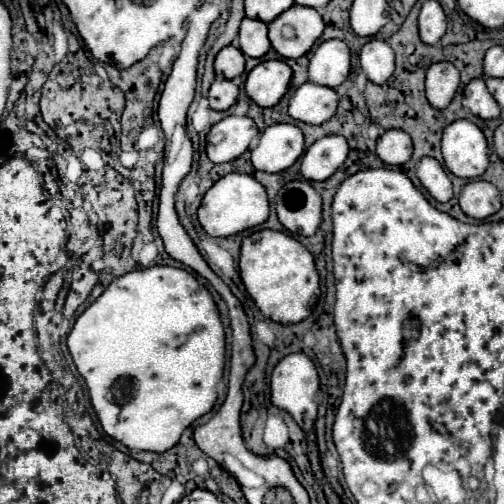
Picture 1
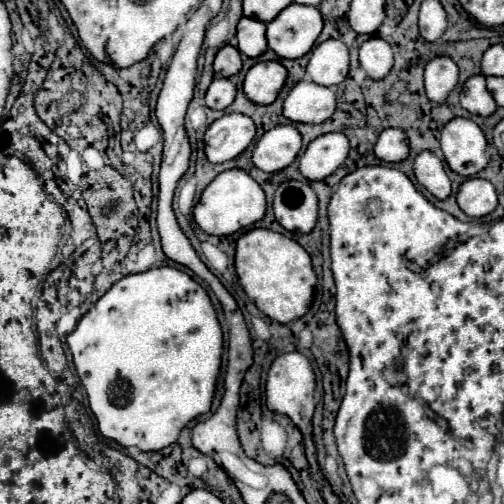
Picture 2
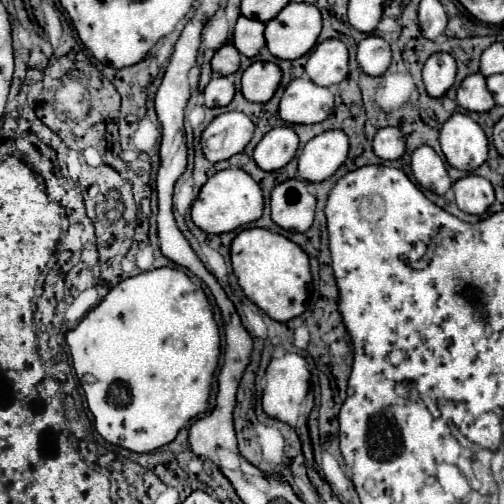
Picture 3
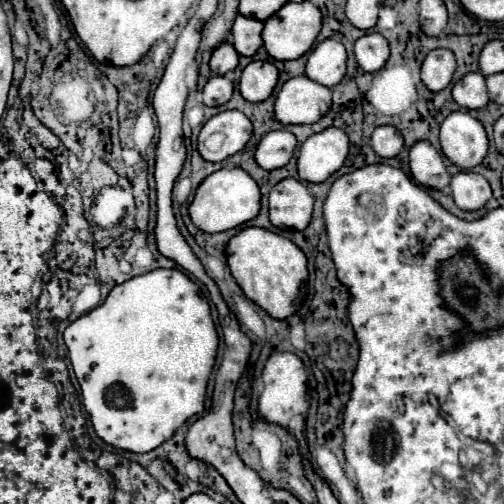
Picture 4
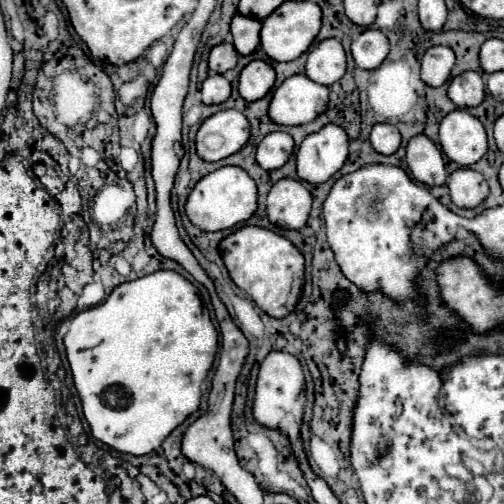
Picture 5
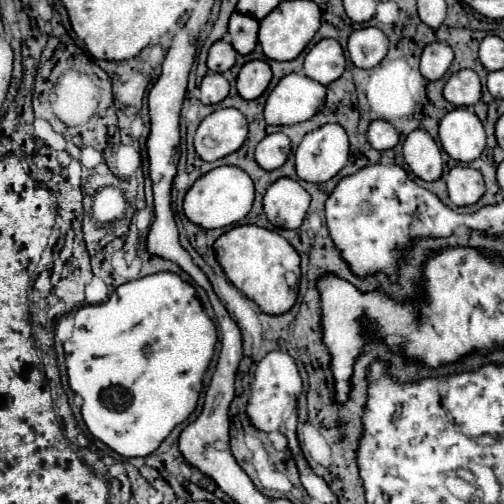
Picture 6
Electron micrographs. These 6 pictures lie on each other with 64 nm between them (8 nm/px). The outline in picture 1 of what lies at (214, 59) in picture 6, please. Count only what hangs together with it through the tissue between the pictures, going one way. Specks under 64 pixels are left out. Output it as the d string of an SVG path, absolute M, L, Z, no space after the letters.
M226 46L218 52L218 56L214 60L214 68L216 68L218 76L236 78L244 72L244 54L234 46Z

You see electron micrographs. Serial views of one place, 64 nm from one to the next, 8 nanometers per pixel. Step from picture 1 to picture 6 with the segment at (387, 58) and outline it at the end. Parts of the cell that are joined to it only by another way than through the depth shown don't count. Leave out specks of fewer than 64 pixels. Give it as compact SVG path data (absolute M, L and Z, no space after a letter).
M380 28L354 30L348 38L348 54L358 68L374 68L388 52L388 38Z

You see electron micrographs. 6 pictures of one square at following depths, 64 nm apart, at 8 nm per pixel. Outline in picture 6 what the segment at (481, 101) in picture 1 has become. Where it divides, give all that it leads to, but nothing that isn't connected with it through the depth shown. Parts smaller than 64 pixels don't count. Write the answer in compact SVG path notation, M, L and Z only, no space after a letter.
M460 70L454 72L446 86L444 86L444 98L454 106L472 106L480 100L482 84L474 70Z

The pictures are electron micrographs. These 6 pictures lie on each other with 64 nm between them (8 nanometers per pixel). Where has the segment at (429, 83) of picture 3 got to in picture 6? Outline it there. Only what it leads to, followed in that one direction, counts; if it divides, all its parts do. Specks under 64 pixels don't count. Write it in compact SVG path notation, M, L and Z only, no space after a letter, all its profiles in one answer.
M432 42L424 48L422 60L420 60L420 72L426 80L440 80L450 64L452 64L454 52L446 42Z

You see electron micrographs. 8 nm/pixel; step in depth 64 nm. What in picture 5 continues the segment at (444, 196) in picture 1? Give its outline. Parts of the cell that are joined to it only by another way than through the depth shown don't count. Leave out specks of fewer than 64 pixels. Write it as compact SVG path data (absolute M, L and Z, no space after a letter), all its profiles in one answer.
M416 134L406 146L406 162L412 176L428 186L440 186L446 182L446 170L442 152L426 134Z

